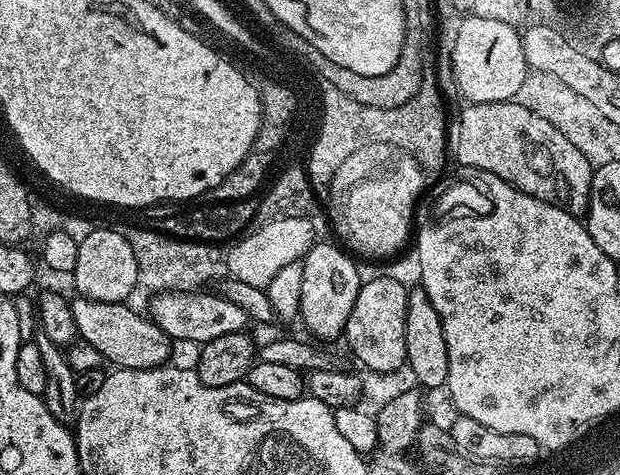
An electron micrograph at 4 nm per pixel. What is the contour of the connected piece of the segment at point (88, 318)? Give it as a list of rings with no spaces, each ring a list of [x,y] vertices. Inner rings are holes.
[[[76,295],[71,300],[73,322],[79,331],[78,339],[93,346],[108,365],[115,368],[161,368],[168,363],[173,341],[155,324],[139,312],[131,309],[130,303],[114,304],[97,302],[84,296]]]

